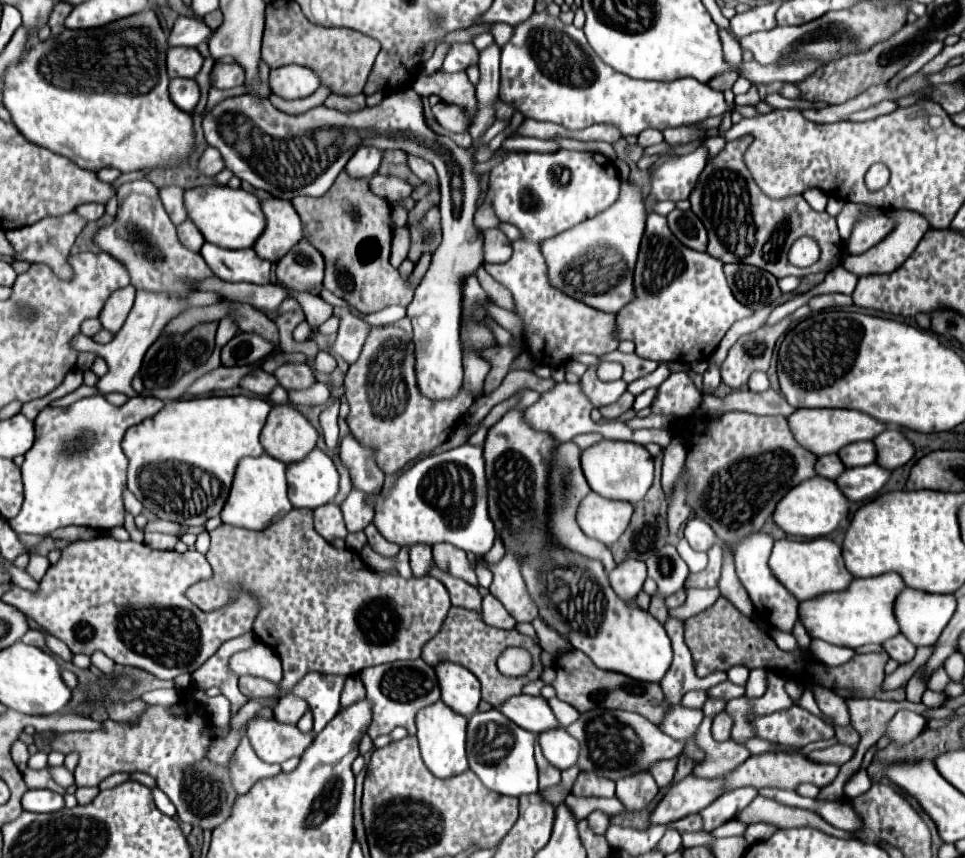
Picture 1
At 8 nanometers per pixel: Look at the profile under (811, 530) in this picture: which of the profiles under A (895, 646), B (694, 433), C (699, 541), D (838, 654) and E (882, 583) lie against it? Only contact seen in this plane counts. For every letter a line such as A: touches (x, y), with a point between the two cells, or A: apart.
A: apart
B: touches (788, 491)
C: apart
D: apart
E: apart

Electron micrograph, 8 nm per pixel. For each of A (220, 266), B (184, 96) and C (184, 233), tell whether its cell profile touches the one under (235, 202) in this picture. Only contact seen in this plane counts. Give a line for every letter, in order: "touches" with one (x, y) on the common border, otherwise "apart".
A: touches (227, 248)
B: apart
C: touches (197, 228)

